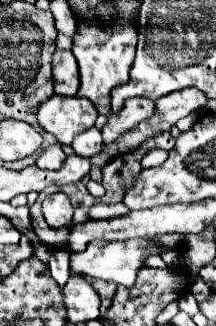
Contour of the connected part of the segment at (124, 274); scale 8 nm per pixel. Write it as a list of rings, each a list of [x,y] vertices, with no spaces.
[[[143,238],[118,242],[91,242],[85,252],[71,254],[69,274],[81,276],[81,278],[89,276],[95,280],[107,280],[107,282],[115,282],[129,288],[135,284],[135,274],[143,266],[143,258],[147,258],[149,254],[159,254],[159,246],[149,244]]]

